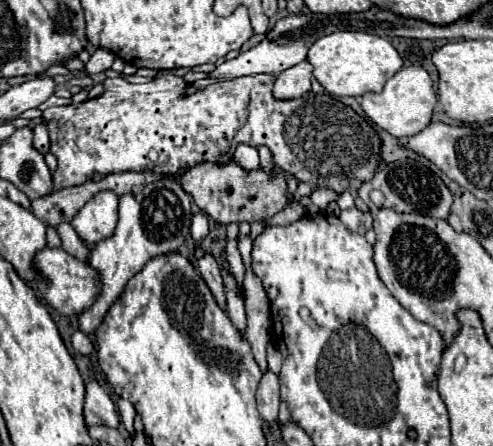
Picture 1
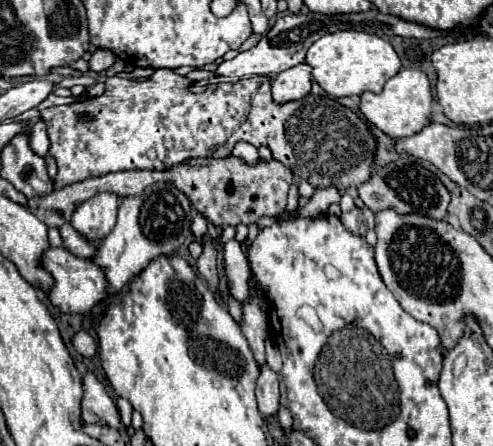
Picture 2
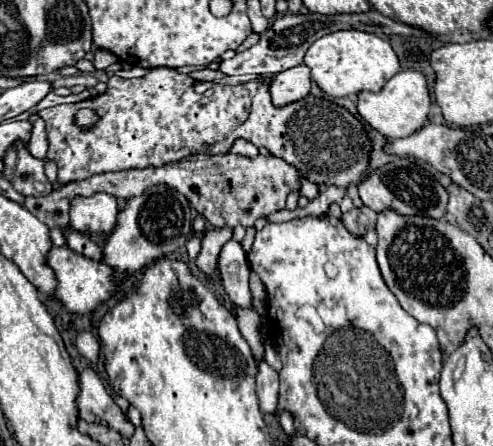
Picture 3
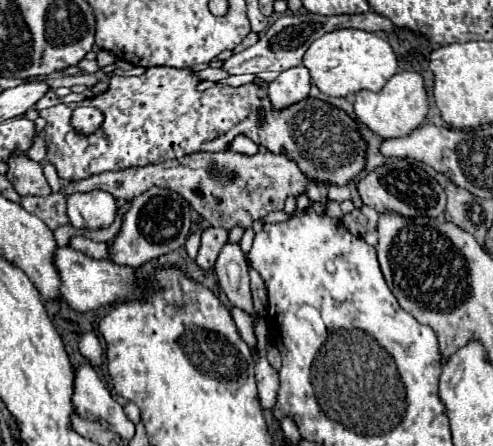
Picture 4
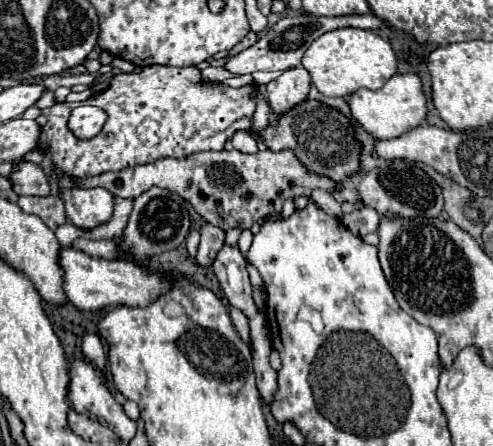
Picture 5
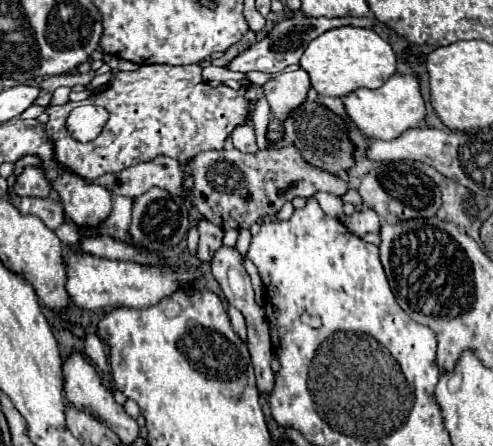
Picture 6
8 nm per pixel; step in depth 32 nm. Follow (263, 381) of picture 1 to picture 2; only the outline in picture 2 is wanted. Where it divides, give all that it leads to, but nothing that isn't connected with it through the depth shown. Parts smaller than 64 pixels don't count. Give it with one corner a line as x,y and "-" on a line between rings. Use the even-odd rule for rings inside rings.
264,364
264,368
260,368
256,398
258,398
258,408
260,408
262,416
276,416
278,398
280,398
280,394
278,394
278,374
268,364

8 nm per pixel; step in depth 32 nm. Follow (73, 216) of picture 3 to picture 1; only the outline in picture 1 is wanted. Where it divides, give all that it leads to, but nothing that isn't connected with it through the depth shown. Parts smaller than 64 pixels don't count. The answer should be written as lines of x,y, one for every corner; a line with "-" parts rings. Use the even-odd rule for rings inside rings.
98,192
72,218
72,226
86,244
108,238
118,222
118,196
114,192

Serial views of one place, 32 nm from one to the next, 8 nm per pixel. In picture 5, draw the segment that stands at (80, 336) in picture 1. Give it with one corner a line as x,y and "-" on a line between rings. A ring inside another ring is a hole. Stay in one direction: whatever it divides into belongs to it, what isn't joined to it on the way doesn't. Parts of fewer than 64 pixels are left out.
86,334
84,336
82,352
96,368
100,368
100,370
106,369
107,356
104,354
104,346
102,346
98,334

